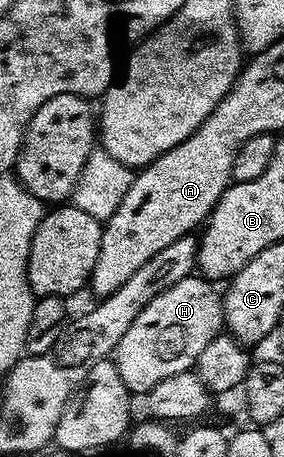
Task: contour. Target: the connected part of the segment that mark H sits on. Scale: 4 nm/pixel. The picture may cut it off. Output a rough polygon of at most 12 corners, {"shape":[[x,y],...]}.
{"shape":[[178,280],[138,312],[114,361],[133,395],[193,369],[221,291]]}

